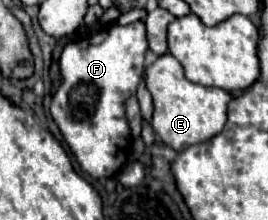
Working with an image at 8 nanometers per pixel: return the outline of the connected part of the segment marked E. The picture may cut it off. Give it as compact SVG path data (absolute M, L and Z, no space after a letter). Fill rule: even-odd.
M162 54L150 66L146 66L144 80L154 100L154 114L150 124L158 140L166 146L180 152L192 144L200 144L214 138L224 128L226 106L232 96L226 90L208 88L186 80L180 62L172 54Z

